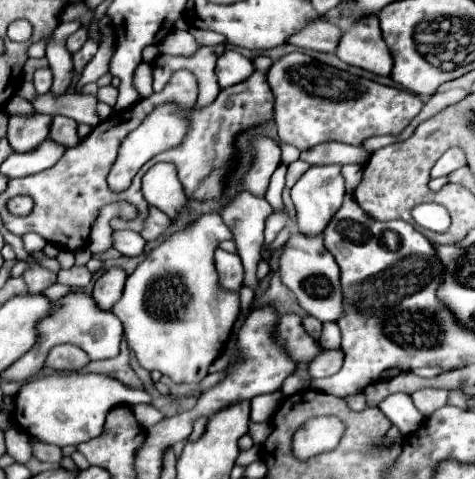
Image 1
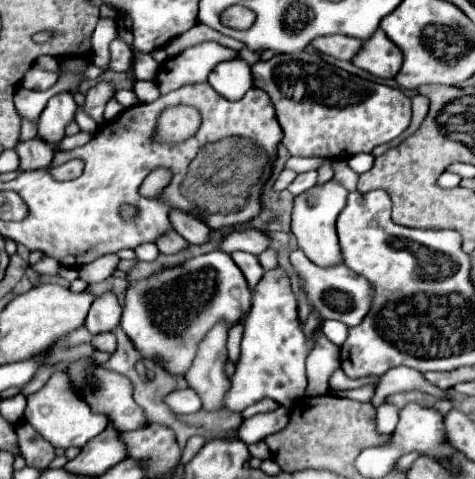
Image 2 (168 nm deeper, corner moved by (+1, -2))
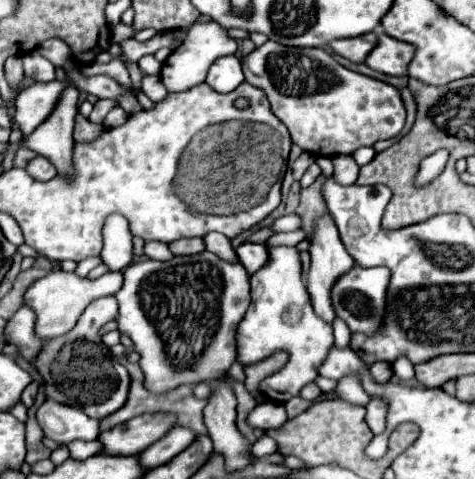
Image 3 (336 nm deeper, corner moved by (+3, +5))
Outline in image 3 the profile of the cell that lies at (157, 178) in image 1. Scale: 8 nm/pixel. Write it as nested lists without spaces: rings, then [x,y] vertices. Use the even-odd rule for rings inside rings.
[[[209,232],[205,238],[205,244],[207,244],[207,250],[217,254],[219,258],[227,260],[227,262],[239,262],[237,256],[235,256],[235,248],[231,246],[231,240],[219,232]]]

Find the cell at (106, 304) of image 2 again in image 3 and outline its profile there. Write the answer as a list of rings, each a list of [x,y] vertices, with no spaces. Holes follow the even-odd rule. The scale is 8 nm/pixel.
[[[113,296],[97,298],[81,314],[79,322],[75,324],[71,332],[59,338],[51,338],[43,344],[33,366],[43,378],[45,398],[51,398],[67,406],[77,406],[95,420],[101,420],[113,414],[125,404],[127,392],[129,392],[129,374],[121,364],[117,364],[117,358],[101,342],[101,336],[99,336],[99,330],[109,320],[115,320],[115,318],[117,318],[117,300]],[[57,342],[65,342],[61,350],[57,350]]]

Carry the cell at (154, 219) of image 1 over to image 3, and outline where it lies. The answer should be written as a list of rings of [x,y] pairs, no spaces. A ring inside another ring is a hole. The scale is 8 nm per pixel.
[[[181,238],[181,240],[175,240],[169,244],[169,250],[177,256],[191,256],[191,254],[199,254],[205,250],[205,244],[201,238]]]

